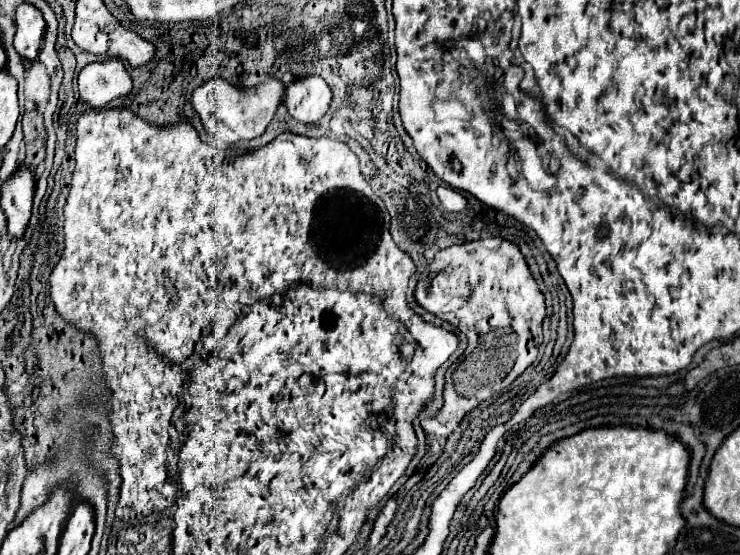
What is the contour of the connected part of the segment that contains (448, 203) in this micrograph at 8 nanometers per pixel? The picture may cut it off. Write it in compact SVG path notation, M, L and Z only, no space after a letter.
M440 185L440 187L438 187L438 197L440 197L440 203L442 203L448 211L452 211L452 213L462 213L462 211L466 211L466 207L468 207L468 201L466 201L456 189L452 189L452 187Z

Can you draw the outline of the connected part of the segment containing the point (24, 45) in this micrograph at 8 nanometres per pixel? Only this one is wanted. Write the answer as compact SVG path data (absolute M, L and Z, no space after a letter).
M20 3L16 7L16 37L14 49L28 61L34 61L40 51L42 35L44 35L44 19L36 7L30 3Z

